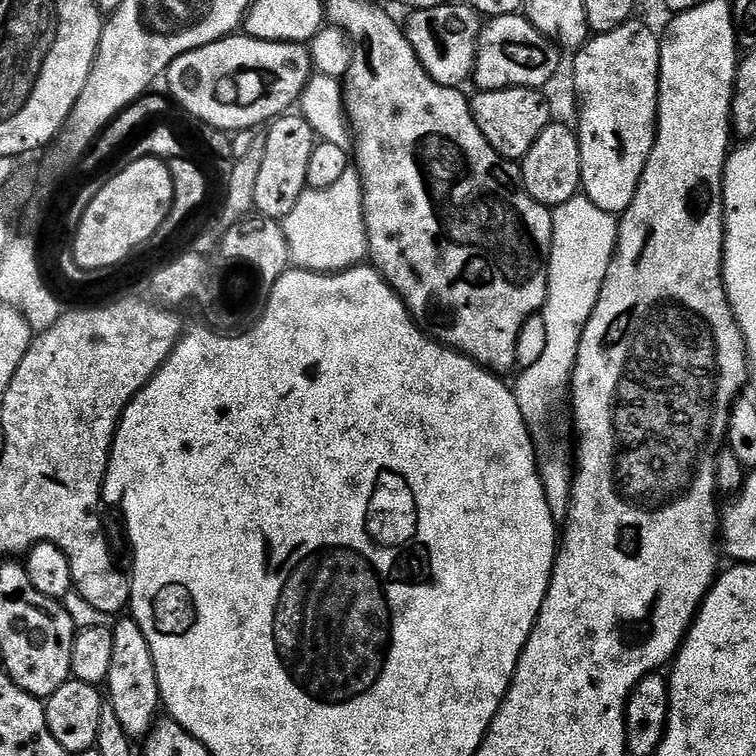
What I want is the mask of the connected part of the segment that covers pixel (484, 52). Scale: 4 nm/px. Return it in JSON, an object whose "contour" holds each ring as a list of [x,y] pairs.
{"contour":[[[523,14],[491,17],[479,29],[476,57],[472,66],[471,83],[477,89],[493,92],[503,88],[543,89],[544,83],[556,72],[561,53]]]}

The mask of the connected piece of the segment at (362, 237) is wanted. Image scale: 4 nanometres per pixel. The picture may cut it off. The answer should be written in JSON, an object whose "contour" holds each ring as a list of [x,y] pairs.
{"contour":[[[347,170],[334,186],[326,186],[326,190],[306,190],[294,210],[284,217],[282,227],[288,244],[288,259],[297,269],[331,274],[359,265],[368,255],[359,175]]]}

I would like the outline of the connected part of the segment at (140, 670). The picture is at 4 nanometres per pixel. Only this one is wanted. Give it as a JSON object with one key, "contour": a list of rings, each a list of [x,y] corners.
{"contour":[[[131,618],[117,619],[112,625],[112,637],[114,638],[114,654],[110,662],[106,692],[112,696],[124,696],[124,712],[122,708],[122,723],[124,732],[130,738],[143,738],[152,728],[158,709],[161,707],[160,691],[158,690],[158,678],[154,670],[154,662],[150,654],[150,646],[142,634],[142,630]]]}

